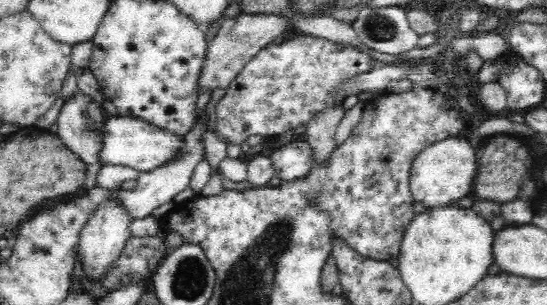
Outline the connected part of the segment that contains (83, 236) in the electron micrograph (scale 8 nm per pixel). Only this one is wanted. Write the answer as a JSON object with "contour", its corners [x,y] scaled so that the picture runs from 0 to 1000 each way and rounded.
{"contour":[[[199,652],[186,666],[159,718],[146,761],[143,790],[143,895],[154,898],[170,925],[181,915],[201,882],[201,872],[223,833],[225,813],[243,770],[238,761],[238,734],[245,725],[236,692],[218,652]]]}

